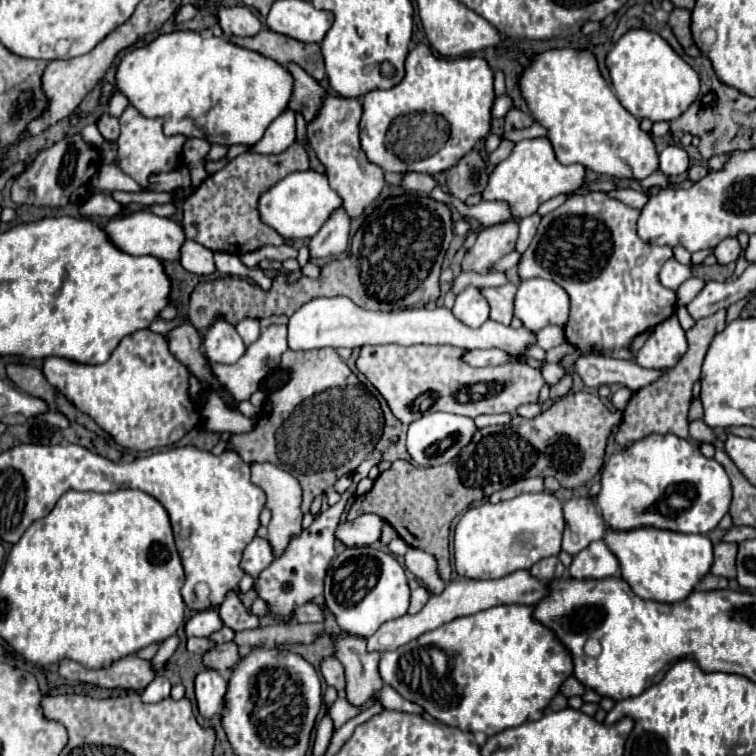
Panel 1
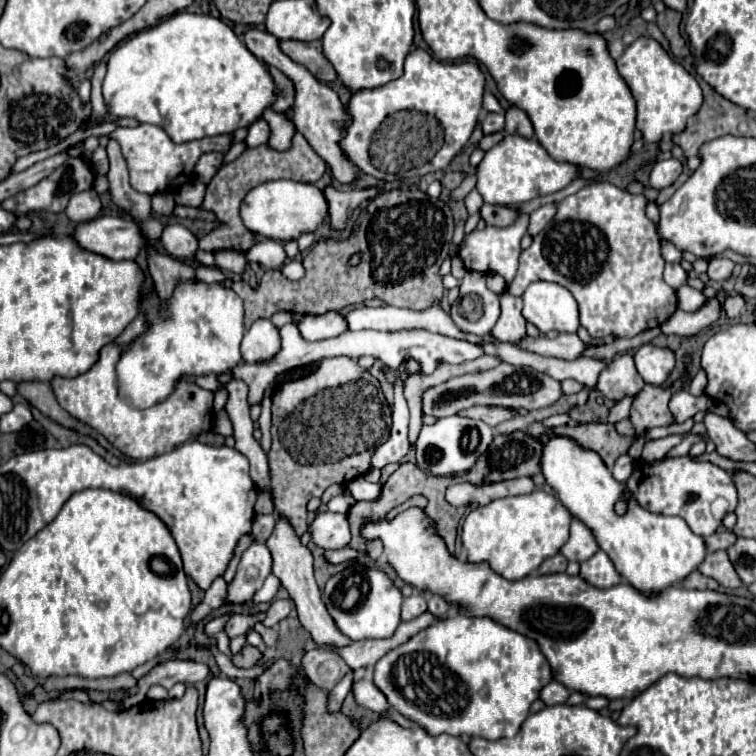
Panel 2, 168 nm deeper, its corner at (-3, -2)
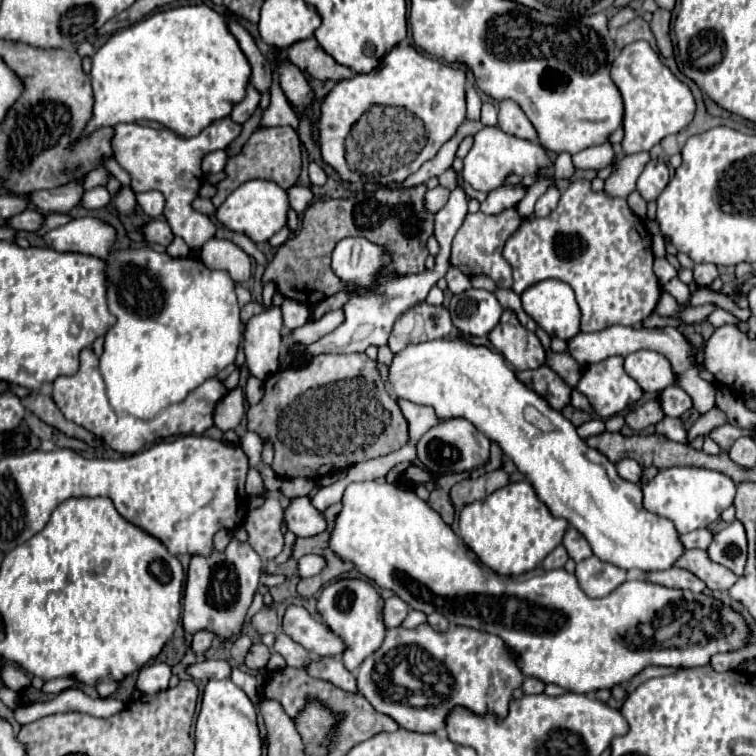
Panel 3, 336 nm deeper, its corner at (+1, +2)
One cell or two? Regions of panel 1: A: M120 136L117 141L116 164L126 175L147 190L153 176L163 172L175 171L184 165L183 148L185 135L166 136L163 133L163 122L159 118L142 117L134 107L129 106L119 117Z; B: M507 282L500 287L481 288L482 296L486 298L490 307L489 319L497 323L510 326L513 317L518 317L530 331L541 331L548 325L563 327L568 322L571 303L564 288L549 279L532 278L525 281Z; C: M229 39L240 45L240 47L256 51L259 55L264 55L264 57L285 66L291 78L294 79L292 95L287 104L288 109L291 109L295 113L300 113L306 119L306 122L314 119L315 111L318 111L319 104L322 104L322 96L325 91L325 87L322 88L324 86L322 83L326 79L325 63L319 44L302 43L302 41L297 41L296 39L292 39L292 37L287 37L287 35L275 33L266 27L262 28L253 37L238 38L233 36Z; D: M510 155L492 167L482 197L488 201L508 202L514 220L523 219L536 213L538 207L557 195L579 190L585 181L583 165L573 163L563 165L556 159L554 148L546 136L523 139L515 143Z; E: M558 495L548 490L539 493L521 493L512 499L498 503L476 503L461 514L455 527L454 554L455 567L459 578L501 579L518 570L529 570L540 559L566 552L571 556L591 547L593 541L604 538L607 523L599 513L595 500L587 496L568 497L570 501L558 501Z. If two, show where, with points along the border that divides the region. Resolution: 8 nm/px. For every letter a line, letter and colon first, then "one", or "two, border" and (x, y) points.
A: one
B: two, border (518, 283), (514, 296), (513, 313), (515, 315)
C: two, border (284, 65), (287, 62), (295, 62), (321, 83)
D: one
E: two, border (563, 501), (564, 529), (560, 541), (561, 551)

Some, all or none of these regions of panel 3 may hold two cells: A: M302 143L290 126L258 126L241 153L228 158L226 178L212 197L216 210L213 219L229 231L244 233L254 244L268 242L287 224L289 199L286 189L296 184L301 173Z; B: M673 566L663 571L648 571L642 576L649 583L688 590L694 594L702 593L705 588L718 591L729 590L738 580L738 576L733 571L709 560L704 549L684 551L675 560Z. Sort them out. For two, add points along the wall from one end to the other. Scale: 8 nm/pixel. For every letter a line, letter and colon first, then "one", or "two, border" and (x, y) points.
A: two, border (285, 189), (272, 180), (254, 178), (240, 184), (216, 208)
B: two, border (674, 567), (679, 566), (692, 572), (706, 587)

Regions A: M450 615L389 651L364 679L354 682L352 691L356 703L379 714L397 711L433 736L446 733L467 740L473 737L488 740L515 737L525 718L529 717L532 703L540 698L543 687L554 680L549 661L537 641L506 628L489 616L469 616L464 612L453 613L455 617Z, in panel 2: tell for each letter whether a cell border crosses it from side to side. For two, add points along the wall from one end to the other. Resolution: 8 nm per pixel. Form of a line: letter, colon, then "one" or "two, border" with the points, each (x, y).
A: two, border (372, 672), (373, 683), (384, 694), (393, 709)

